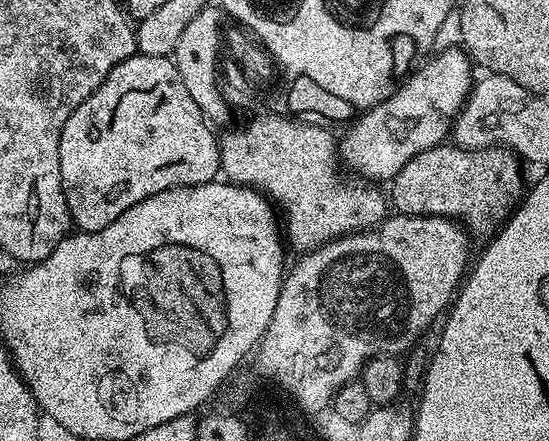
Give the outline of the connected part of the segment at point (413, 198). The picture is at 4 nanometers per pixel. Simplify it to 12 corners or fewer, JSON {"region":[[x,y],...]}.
{"region":[[443,142],[389,181],[395,213],[489,237],[524,195],[519,157]]}

